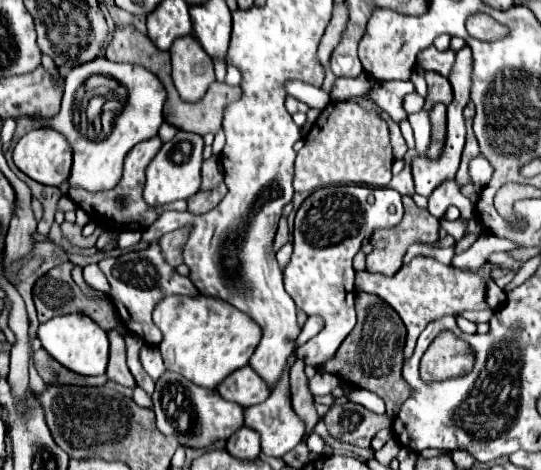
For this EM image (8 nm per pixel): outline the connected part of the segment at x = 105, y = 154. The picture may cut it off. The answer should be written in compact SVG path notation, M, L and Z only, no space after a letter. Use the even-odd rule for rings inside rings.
M98 56L90 62L84 62L82 66L74 66L64 78L64 98L62 98L62 110L54 116L54 118L40 118L40 116L30 116L32 120L42 122L44 126L58 130L60 134L66 136L66 140L70 142L72 150L74 150L74 164L72 164L72 174L68 178L70 188L84 188L88 192L102 192L102 190L110 190L116 186L116 182L122 178L122 162L124 156L128 154L128 150L142 142L148 140L152 136L156 136L160 124L164 120L160 120L162 116L162 106L166 100L166 92L164 86L160 84L160 80L146 68L142 66L134 66L134 64L118 64L118 62L110 62L104 56ZM92 74L104 74L104 76L112 76L114 80L118 80L126 90L128 90L128 100L124 110L120 112L120 116L116 116L114 120L114 128L112 134L102 140L102 142L86 142L86 138L76 130L73 122L73 106L76 91Z

